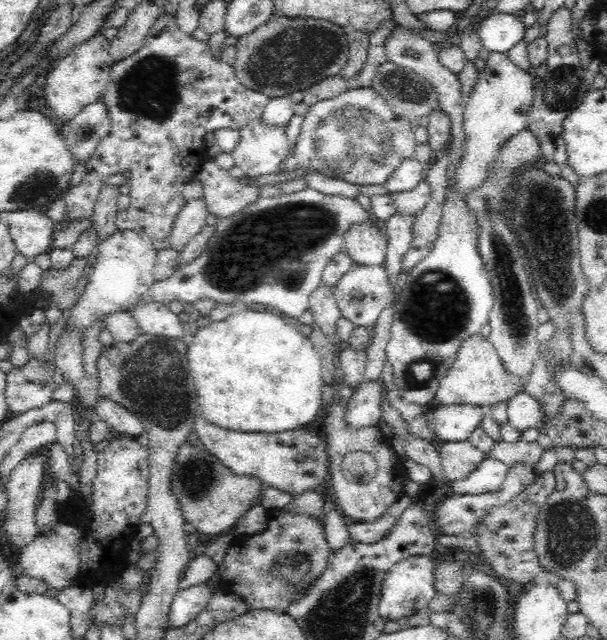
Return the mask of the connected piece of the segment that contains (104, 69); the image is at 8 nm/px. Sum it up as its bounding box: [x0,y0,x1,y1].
[44,31,115,123]

